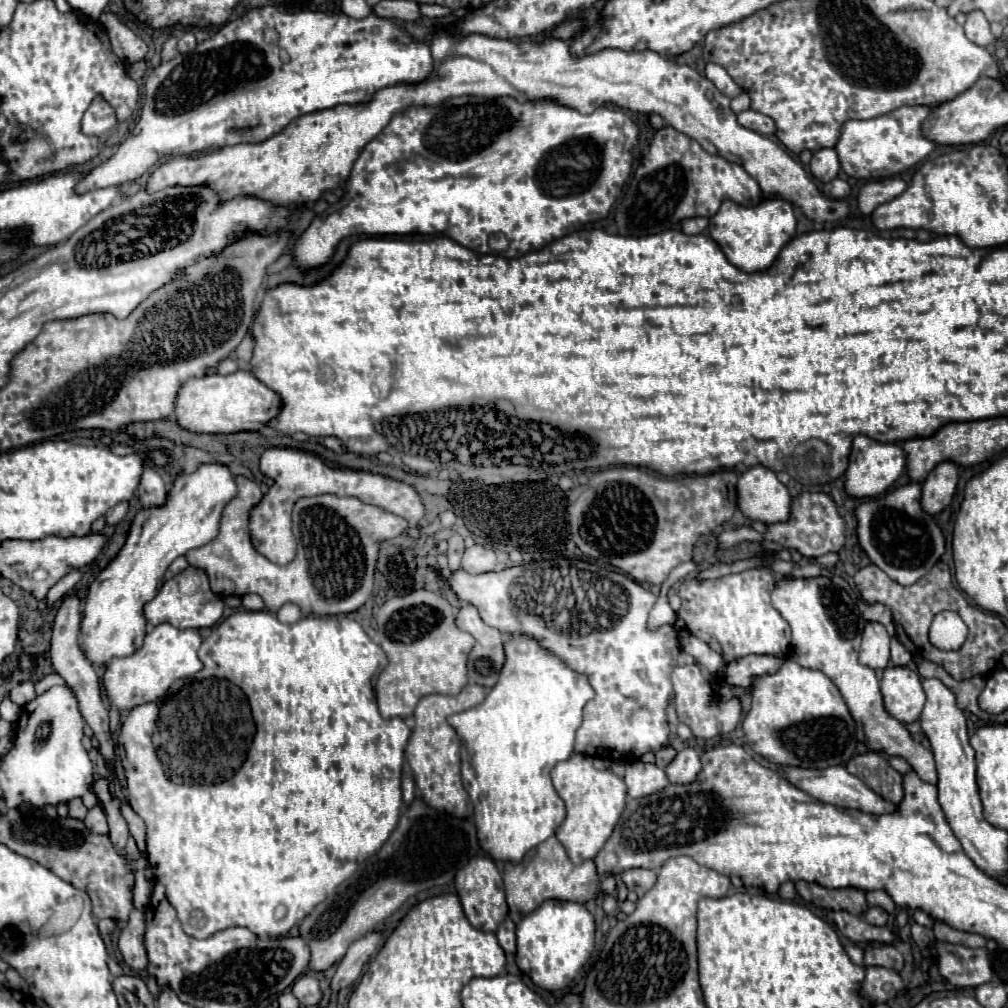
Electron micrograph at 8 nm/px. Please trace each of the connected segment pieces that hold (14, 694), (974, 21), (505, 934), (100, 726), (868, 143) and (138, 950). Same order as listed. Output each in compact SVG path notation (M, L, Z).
M21 682L17 686L11 688L9 692L9 698L19 704L19 706L25 706L29 700L35 698L35 688L33 688L33 682Z
M969 12L967 14L967 22L965 22L965 36L979 44L979 46L989 46L991 42L995 42L995 36L989 30L989 22L985 20L983 12Z
M507 918L499 930L495 932L501 948L507 952L507 954L515 954L515 924L511 922L511 918Z
M77 596L67 598L57 612L57 618L53 624L53 638L51 638L51 660L53 660L55 672L67 682L67 686L71 686L75 690L75 696L79 700L79 710L81 710L85 722L91 726L95 738L99 740L99 752L101 752L105 764L109 768L113 768L115 744L113 744L111 732L109 732L109 714L99 696L99 678L95 674L95 668L87 660L87 656L79 644L79 598Z
M903 106L871 120L847 120L841 126L839 142L835 144L845 174L855 178L889 178L921 162L935 150L935 144L921 134L921 124L929 112L931 108L927 106Z
M133 910L129 916L127 928L123 928L119 936L119 950L123 954L123 960L133 970L147 968L147 952L143 946L143 934L145 934L145 916L141 910Z

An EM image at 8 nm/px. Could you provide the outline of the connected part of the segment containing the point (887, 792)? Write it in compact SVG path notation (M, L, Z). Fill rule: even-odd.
M867 752L861 756L855 756L849 764L847 770L863 780L873 792L883 796L889 802L901 802L903 800L903 786L901 780L903 776L889 766L889 762L875 752Z

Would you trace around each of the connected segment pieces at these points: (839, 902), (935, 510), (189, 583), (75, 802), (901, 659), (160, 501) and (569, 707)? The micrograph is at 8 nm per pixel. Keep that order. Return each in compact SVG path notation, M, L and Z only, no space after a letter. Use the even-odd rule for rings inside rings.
M795 882L795 888L799 896L805 902L811 902L821 908L829 910L845 910L849 914L863 914L869 906L865 900L865 892L859 888L839 888L839 890L829 890L819 884L809 884L809 882Z
M941 462L923 482L921 508L925 508L925 512L929 512L931 516L941 514L951 504L955 486L957 486L957 466L953 462Z
M190 566L185 572L167 580L161 586L157 596L145 606L145 616L147 616L147 622L153 626L169 622L179 630L185 630L185 628L199 630L199 628L213 626L223 616L223 610L225 610L225 602L211 590L204 571Z
M73 798L73 800L69 800L67 806L69 806L69 816L71 816L71 818L79 818L79 820L85 818L87 808L85 808L85 804L81 802L81 798Z
M893 638L891 640L891 662L895 666L907 666L911 660L913 660L913 654L897 638Z
M151 466L143 472L141 484L139 484L139 500L141 500L143 508L163 506L167 502L167 488L165 488L161 476L157 474L157 470Z
M513 636L505 644L505 666L487 698L465 712L449 716L449 724L461 738L463 786L475 808L475 826L481 848L501 862L519 862L527 850L545 842L565 820L565 804L555 792L551 769L574 753L575 732L581 726L583 706L593 698L593 688L583 674L567 668L557 656L541 648L529 636Z

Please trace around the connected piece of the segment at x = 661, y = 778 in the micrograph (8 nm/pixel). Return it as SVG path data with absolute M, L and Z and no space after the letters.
M641 760L627 764L623 780L627 784L627 794L631 798L649 796L669 784L669 780L661 768L657 768L655 764L645 764Z

